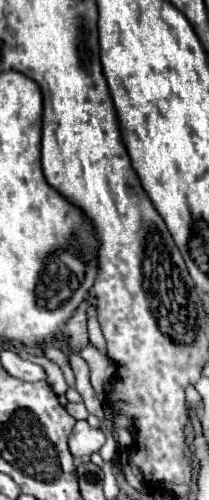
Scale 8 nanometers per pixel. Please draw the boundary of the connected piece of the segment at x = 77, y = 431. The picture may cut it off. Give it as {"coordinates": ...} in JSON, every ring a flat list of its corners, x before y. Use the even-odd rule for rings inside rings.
{"coordinates":[[77,421,69,437,69,449,73,457,91,455,99,451,103,443,105,443,105,433,101,429,93,429,87,421]]}

